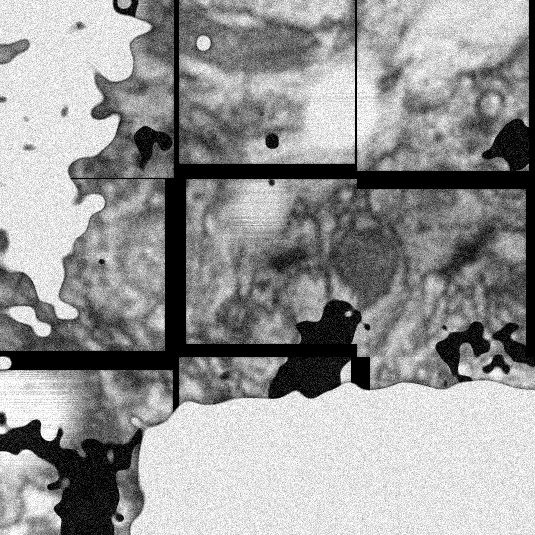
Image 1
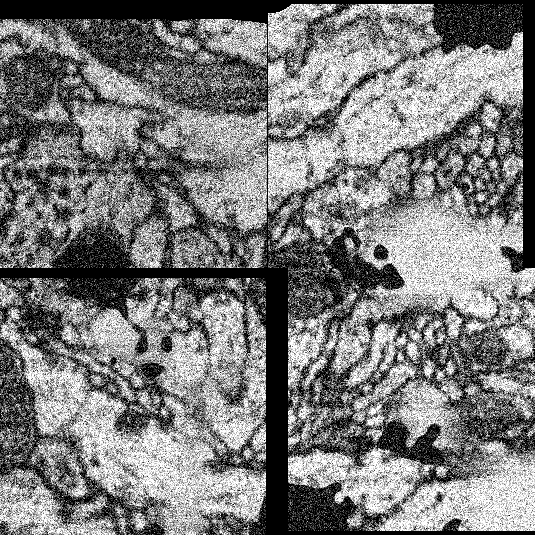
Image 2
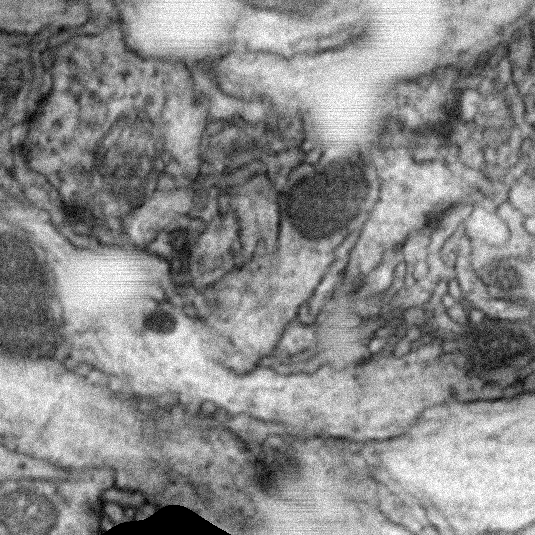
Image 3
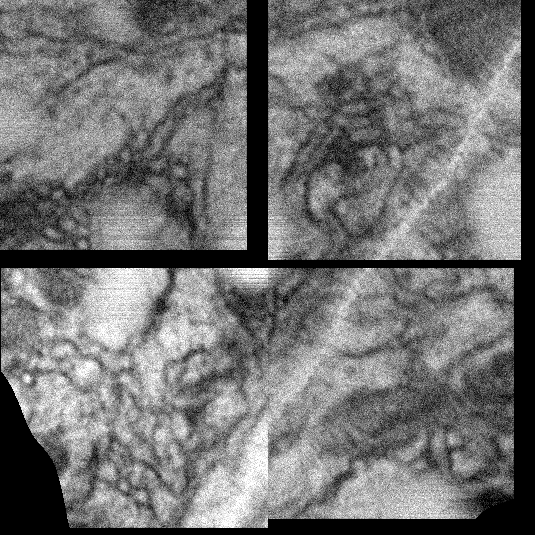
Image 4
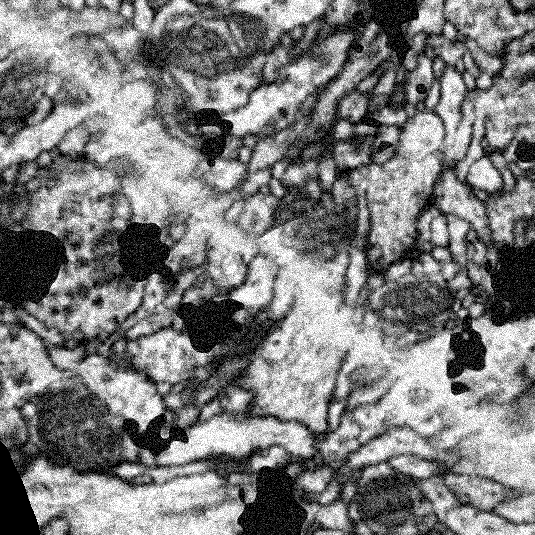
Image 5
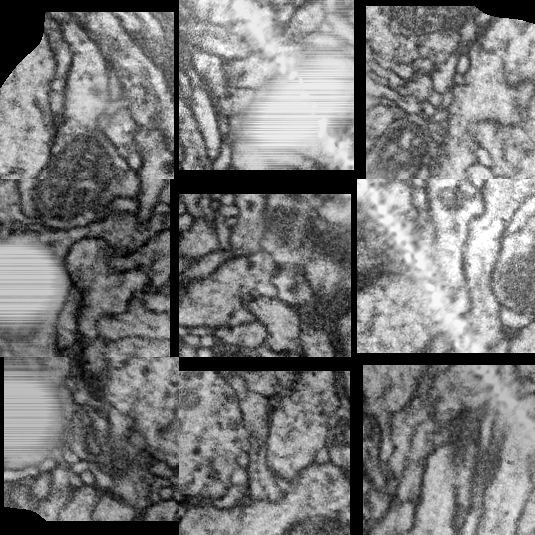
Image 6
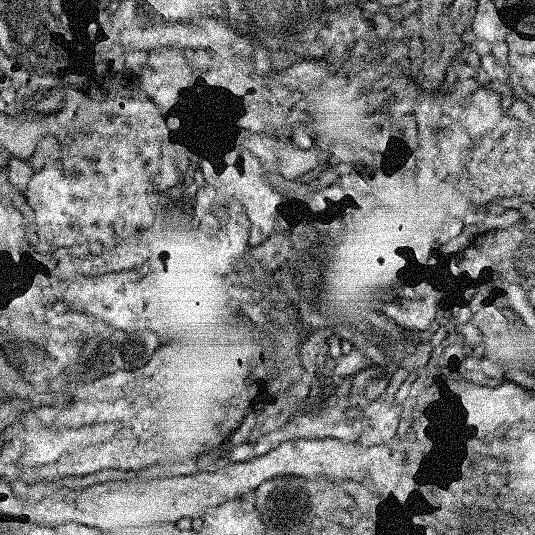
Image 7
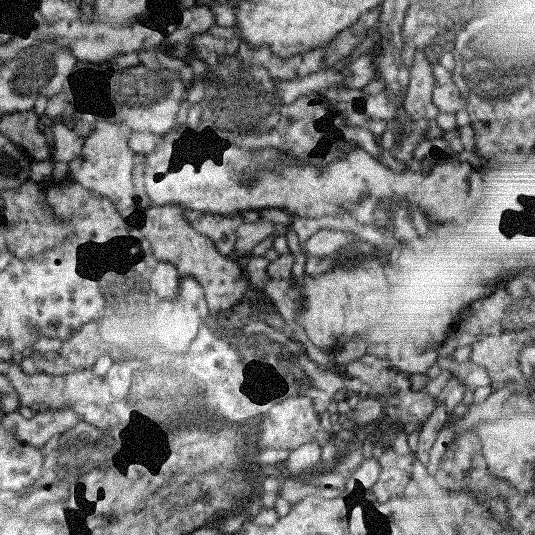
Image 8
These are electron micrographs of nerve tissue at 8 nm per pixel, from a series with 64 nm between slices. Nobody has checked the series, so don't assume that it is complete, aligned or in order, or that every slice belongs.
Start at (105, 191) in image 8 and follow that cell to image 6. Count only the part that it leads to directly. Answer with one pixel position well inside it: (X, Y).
(137, 322)

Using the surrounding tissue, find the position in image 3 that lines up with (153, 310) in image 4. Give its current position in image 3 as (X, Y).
(436, 217)

